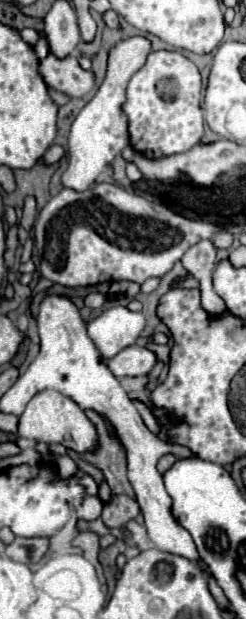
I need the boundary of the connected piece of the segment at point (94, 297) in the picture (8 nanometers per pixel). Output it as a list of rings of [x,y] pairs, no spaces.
[[[90,292],[90,294],[84,298],[84,306],[94,308],[94,310],[102,308],[104,304],[106,304],[106,296],[104,296],[104,294],[100,294],[100,292]]]

